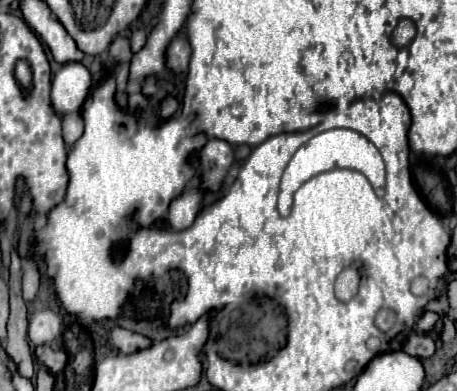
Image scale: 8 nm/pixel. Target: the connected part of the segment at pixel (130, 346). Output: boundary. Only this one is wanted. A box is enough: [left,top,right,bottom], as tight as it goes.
[111,326,151,354]

